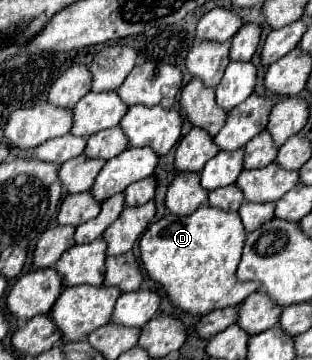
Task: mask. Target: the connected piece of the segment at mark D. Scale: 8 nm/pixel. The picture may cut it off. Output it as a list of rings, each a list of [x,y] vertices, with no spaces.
[[[205,205],[185,217],[165,215],[151,223],[139,241],[141,263],[175,307],[201,317],[215,309],[241,305],[261,287],[257,281],[239,281],[235,275],[245,237],[239,213]]]

